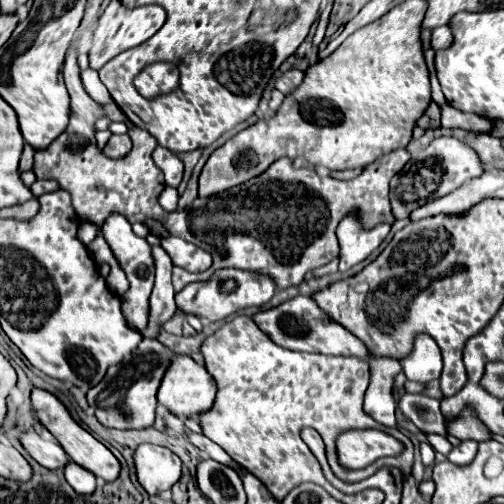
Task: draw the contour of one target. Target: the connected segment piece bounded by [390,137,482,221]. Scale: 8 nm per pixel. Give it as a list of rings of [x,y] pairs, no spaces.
[[[438,137],[434,139],[426,149],[422,149],[414,159],[410,159],[402,171],[398,171],[392,181],[390,181],[390,203],[392,203],[392,213],[394,219],[406,219],[412,209],[424,205],[426,201],[446,195],[460,187],[462,183],[480,177],[482,167],[476,157],[476,153],[460,143],[454,137]]]

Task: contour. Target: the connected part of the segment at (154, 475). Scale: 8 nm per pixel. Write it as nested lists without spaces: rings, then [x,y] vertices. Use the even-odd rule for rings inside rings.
[[[140,445],[134,453],[134,461],[138,481],[150,495],[172,489],[182,477],[182,461],[166,447]]]

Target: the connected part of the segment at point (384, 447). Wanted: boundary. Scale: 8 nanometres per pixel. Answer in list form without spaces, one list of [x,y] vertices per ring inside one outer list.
[[[376,429],[342,433],[336,439],[338,463],[348,471],[364,469],[368,463],[380,457],[399,455],[402,450],[403,444],[399,440]]]

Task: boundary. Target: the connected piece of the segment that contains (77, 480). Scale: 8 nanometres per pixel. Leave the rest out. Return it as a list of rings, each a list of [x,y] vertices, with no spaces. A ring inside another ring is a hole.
[[[68,463],[64,469],[64,475],[76,493],[92,495],[96,491],[96,477],[92,477],[92,473],[88,473],[86,469],[80,469],[80,465]]]

